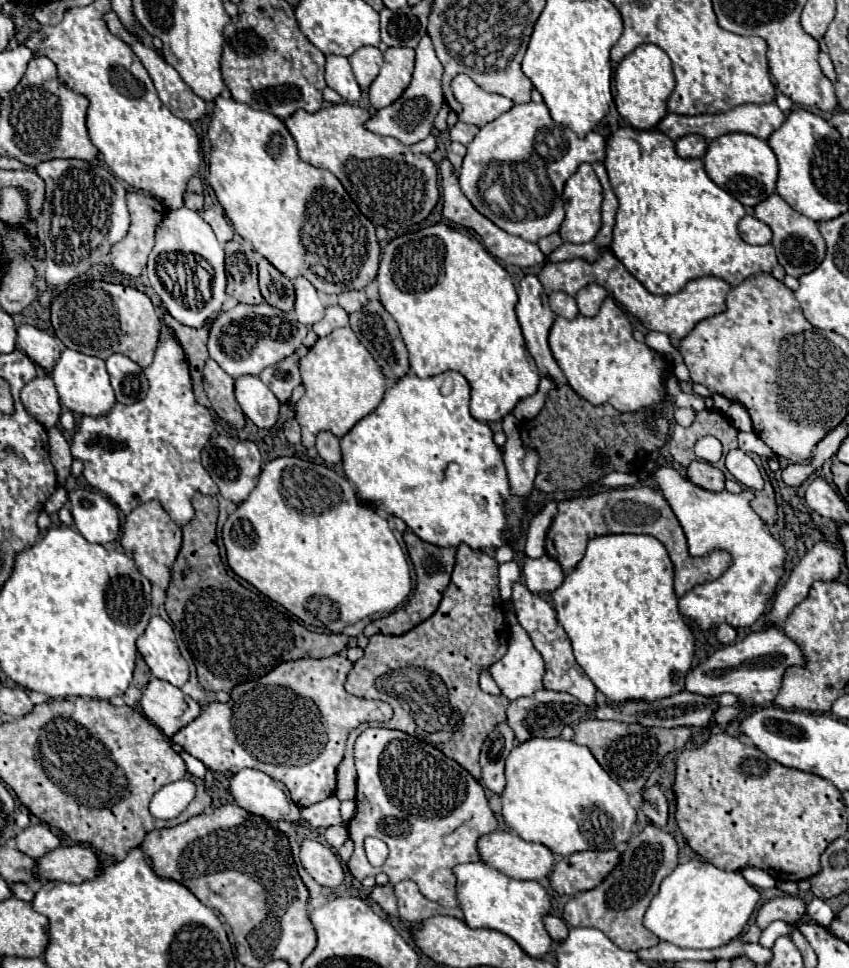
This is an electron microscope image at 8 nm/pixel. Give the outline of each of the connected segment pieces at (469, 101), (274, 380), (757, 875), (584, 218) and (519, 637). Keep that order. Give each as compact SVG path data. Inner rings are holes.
M457 75L451 87L455 99L463 105L463 111L459 113L459 121L487 125L489 121L497 119L499 115L503 115L513 107L511 99L479 89L467 75Z
M295 351L291 357L267 367L261 371L261 381L273 391L273 395L279 399L279 403L287 403L291 399L293 389L301 383L299 375L299 363L301 351Z
M747 867L747 869L743 869L741 873L743 873L743 877L747 877L747 881L749 881L751 885L755 885L757 889L775 887L775 883L777 883L769 873L765 873L765 871L761 871L761 869L755 869L755 867Z
M581 163L579 169L567 179L565 191L563 191L563 203L565 203L565 219L561 223L561 239L569 243L589 243L597 235L601 227L601 183L589 163Z
M521 625L511 627L509 651L489 667L489 673L507 699L529 697L543 689L545 661Z

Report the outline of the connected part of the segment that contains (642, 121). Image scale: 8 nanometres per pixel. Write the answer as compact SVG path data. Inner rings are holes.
M639 45L615 71L615 105L635 129L653 129L667 115L667 99L675 89L675 77L669 55L657 45Z

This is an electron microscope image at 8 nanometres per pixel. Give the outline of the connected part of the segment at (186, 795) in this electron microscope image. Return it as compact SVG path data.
M189 779L175 781L157 791L151 799L151 815L157 819L175 819L193 799L195 785Z

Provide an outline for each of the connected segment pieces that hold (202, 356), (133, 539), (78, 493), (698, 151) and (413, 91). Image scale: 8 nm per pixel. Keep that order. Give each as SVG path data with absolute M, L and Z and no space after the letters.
M167 311L163 315L163 323L173 331L173 335L177 337L179 345L183 347L187 361L189 361L189 371L191 371L191 381L193 381L193 391L195 391L195 399L203 405L203 407L211 407L205 391L203 391L203 381L201 381L201 373L203 373L203 365L209 359L207 353L207 337L209 337L209 327L187 327L181 325L179 321L175 321Z
M145 501L139 507L135 507L123 525L123 537L121 545L125 551L131 551L137 569L157 587L167 591L171 581L173 563L177 559L177 553L181 549L181 527L169 517L169 513L161 507L159 501Z
M73 489L69 493L71 515L77 531L91 543L111 543L119 535L117 507L93 489Z
M685 135L675 141L675 149L679 157L703 157L707 149L707 141L699 135Z
M425 35L419 43L417 59L415 59L415 71L409 87L403 91L403 95L393 101L389 107L379 109L375 115L371 115L365 123L365 127L377 135L391 135L403 145L413 145L425 139L431 129L433 129L433 119L443 103L443 93L441 93L441 75L443 75L443 65L435 55L431 39Z

